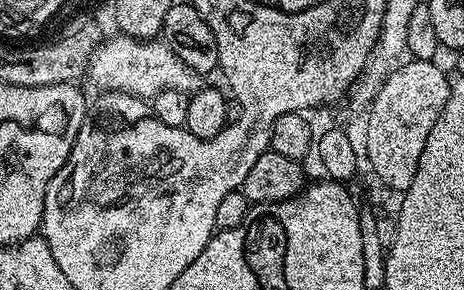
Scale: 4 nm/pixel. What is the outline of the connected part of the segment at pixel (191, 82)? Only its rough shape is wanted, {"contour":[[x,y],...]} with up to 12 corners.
{"contour":[[116,34],[93,53],[100,92],[147,101],[201,77],[162,41]]}

